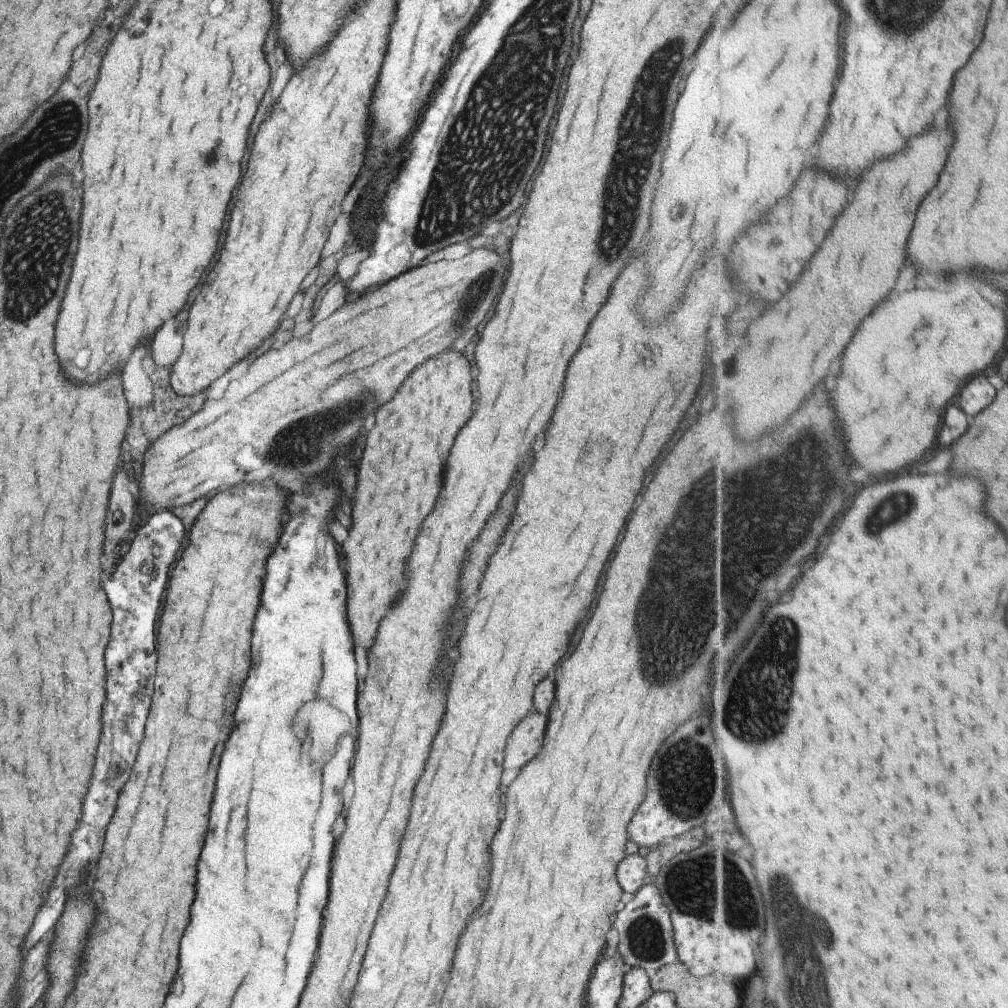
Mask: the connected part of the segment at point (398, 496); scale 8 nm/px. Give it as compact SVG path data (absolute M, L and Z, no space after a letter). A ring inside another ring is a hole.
M443 352L435 356L435 360L429 360L427 364L421 364L415 372L411 372L411 376L407 376L389 404L383 404L383 408L375 412L375 420L371 430L367 432L367 444L357 468L357 482L351 504L351 526L347 532L347 540L341 544L343 558L347 562L347 624L351 628L349 632L353 646L361 646L363 650L369 650L373 646L379 620L389 612L391 602L399 594L405 562L411 554L417 530L425 516L433 510L433 504L437 500L447 452L457 432L471 416L473 400L469 394L469 372L471 370L465 358L455 352Z

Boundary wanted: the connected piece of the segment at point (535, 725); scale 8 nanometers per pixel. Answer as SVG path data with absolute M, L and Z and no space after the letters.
M539 712L527 714L511 732L505 748L505 762L503 766L509 768L521 768L525 762L529 762L541 748L543 732L545 732L545 716Z

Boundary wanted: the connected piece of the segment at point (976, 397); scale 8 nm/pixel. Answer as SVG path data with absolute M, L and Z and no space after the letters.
M977 376L961 390L961 408L969 416L977 416L981 410L985 410L995 400L995 396L997 396L997 390L989 382L989 378Z

